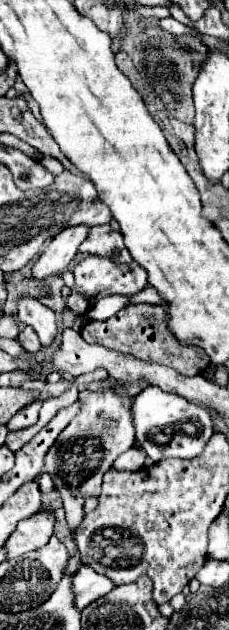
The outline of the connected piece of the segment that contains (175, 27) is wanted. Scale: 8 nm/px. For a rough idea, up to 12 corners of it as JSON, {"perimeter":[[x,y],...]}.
{"perimeter":[[170,18],[160,20],[160,28],[172,34],[196,32],[194,26]]}

